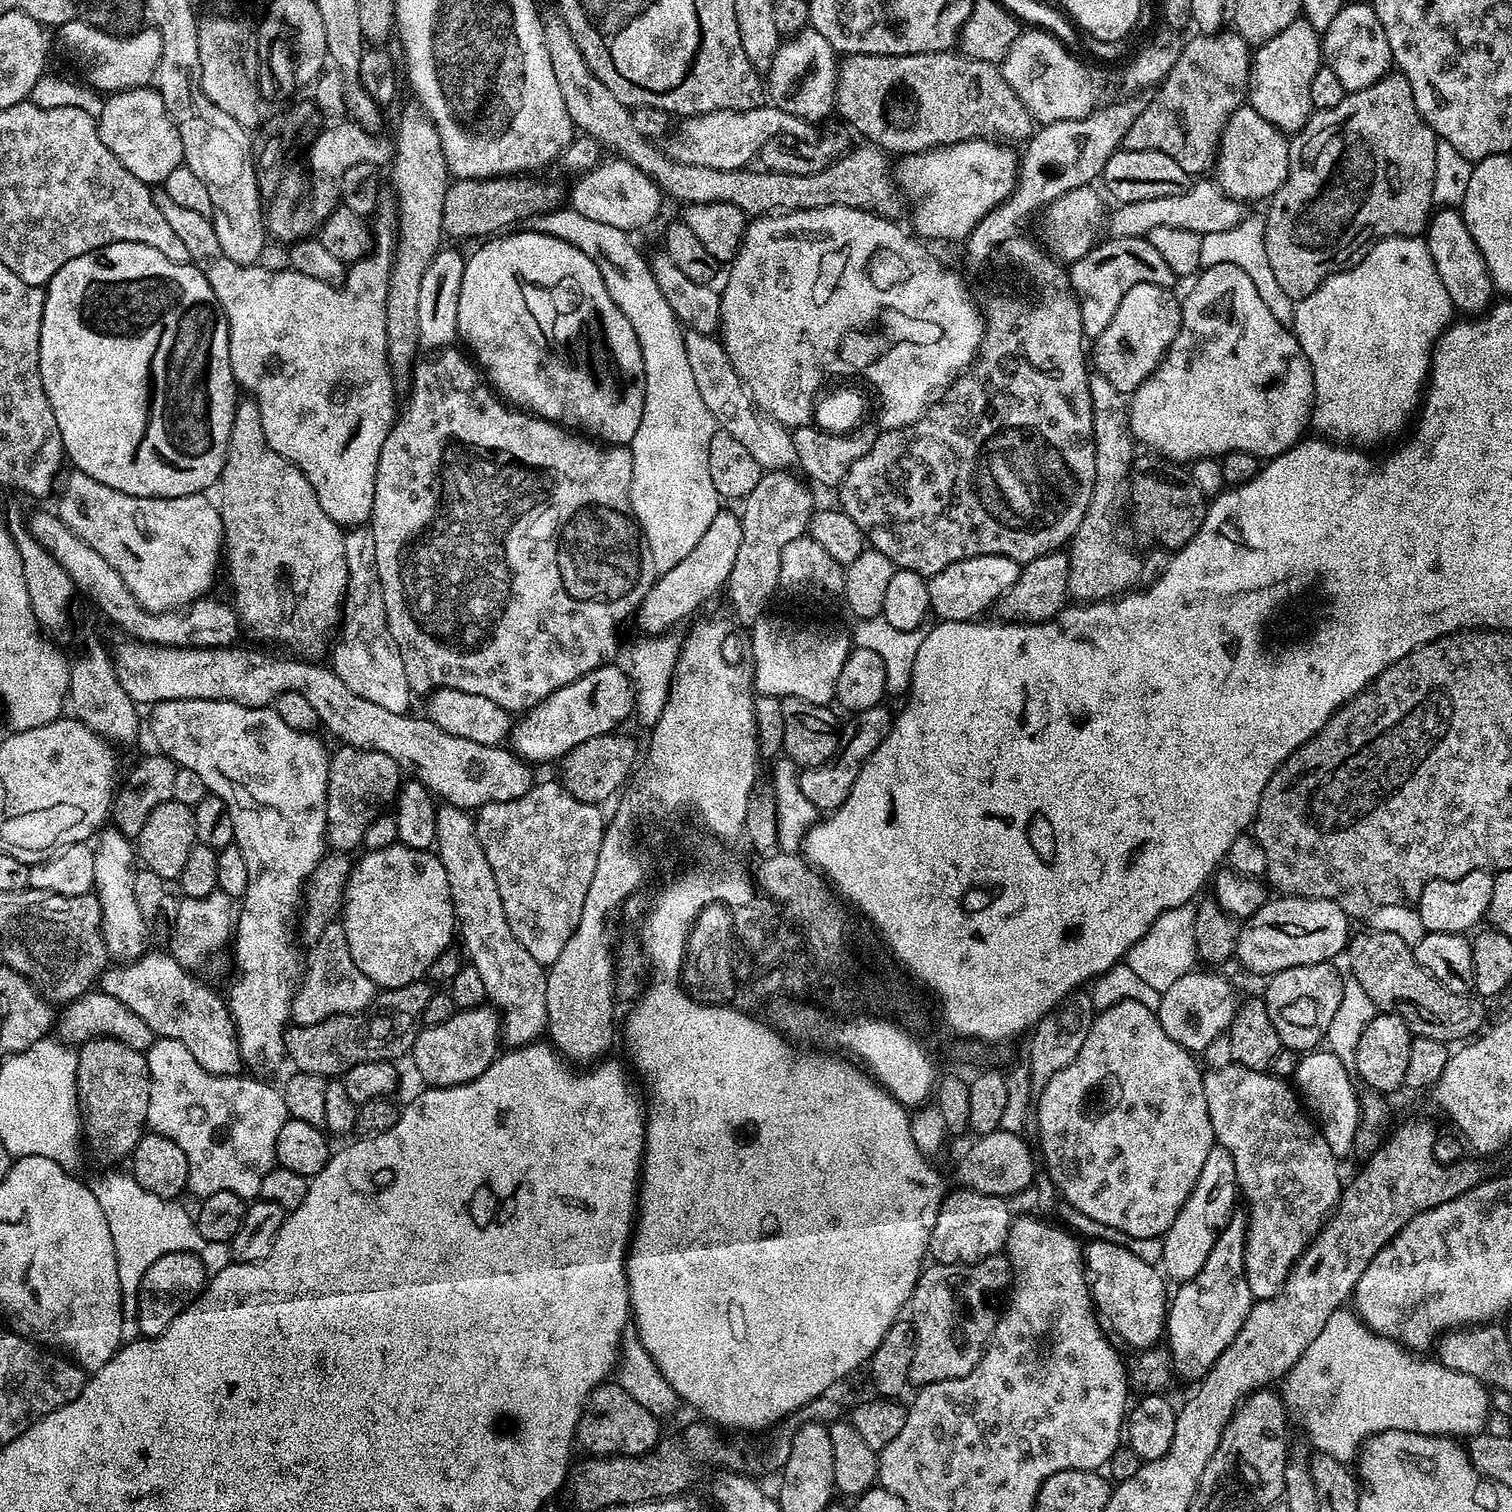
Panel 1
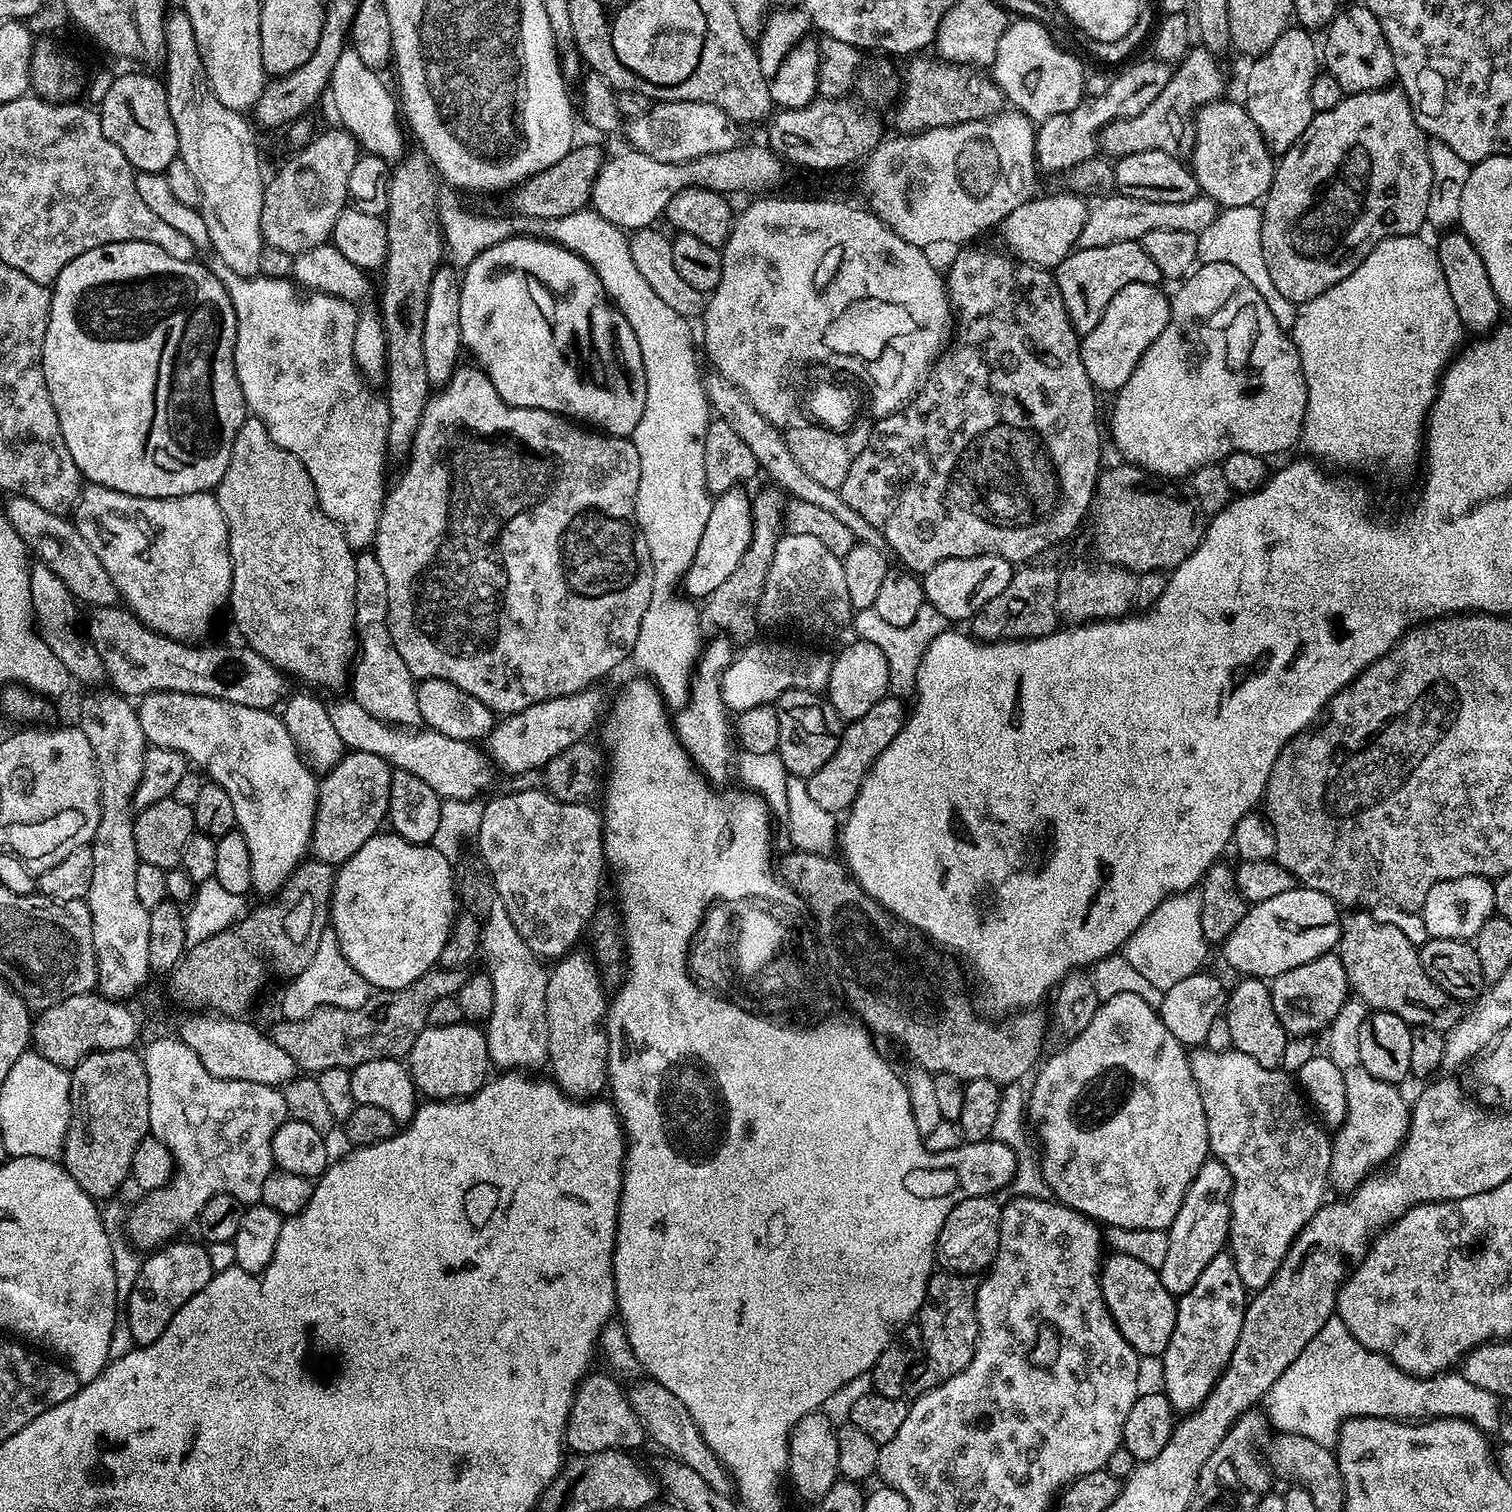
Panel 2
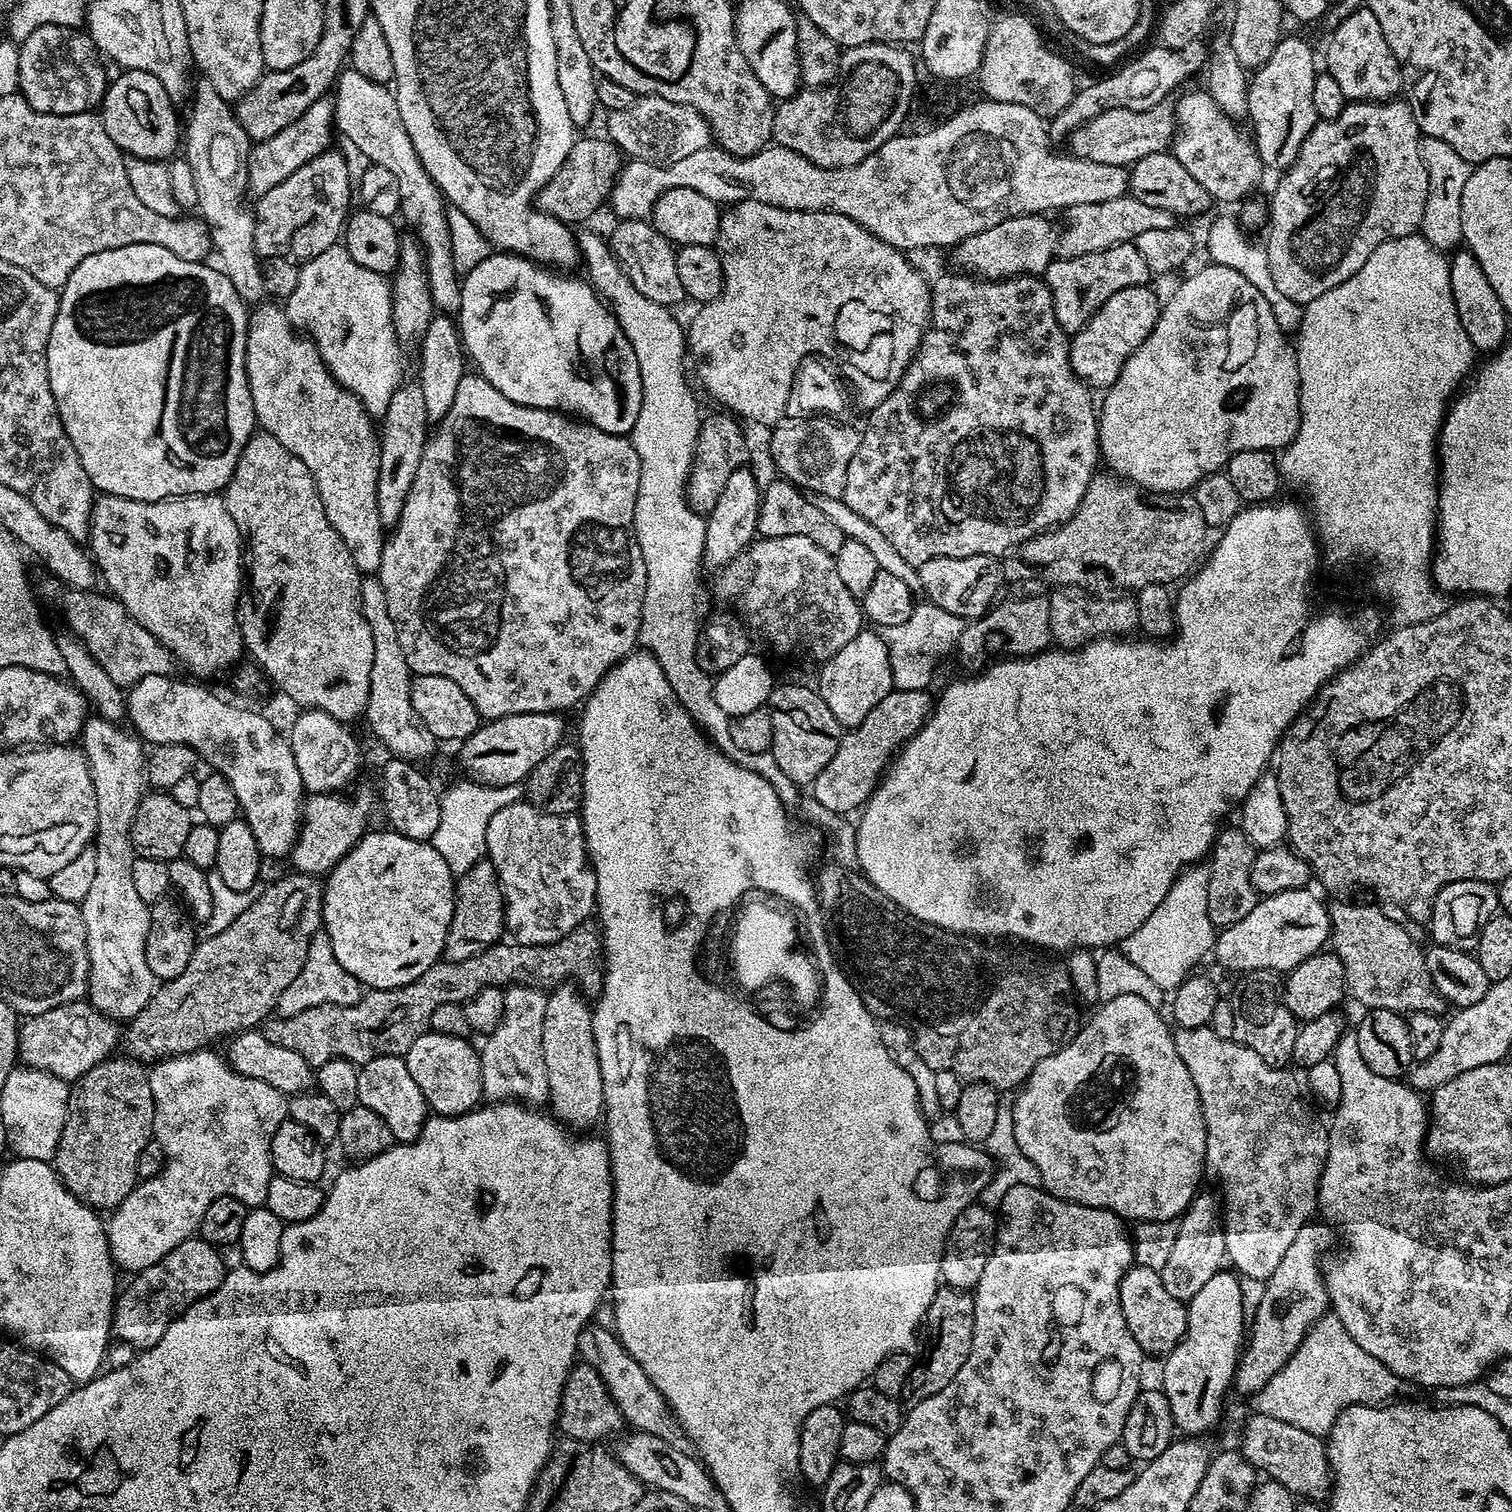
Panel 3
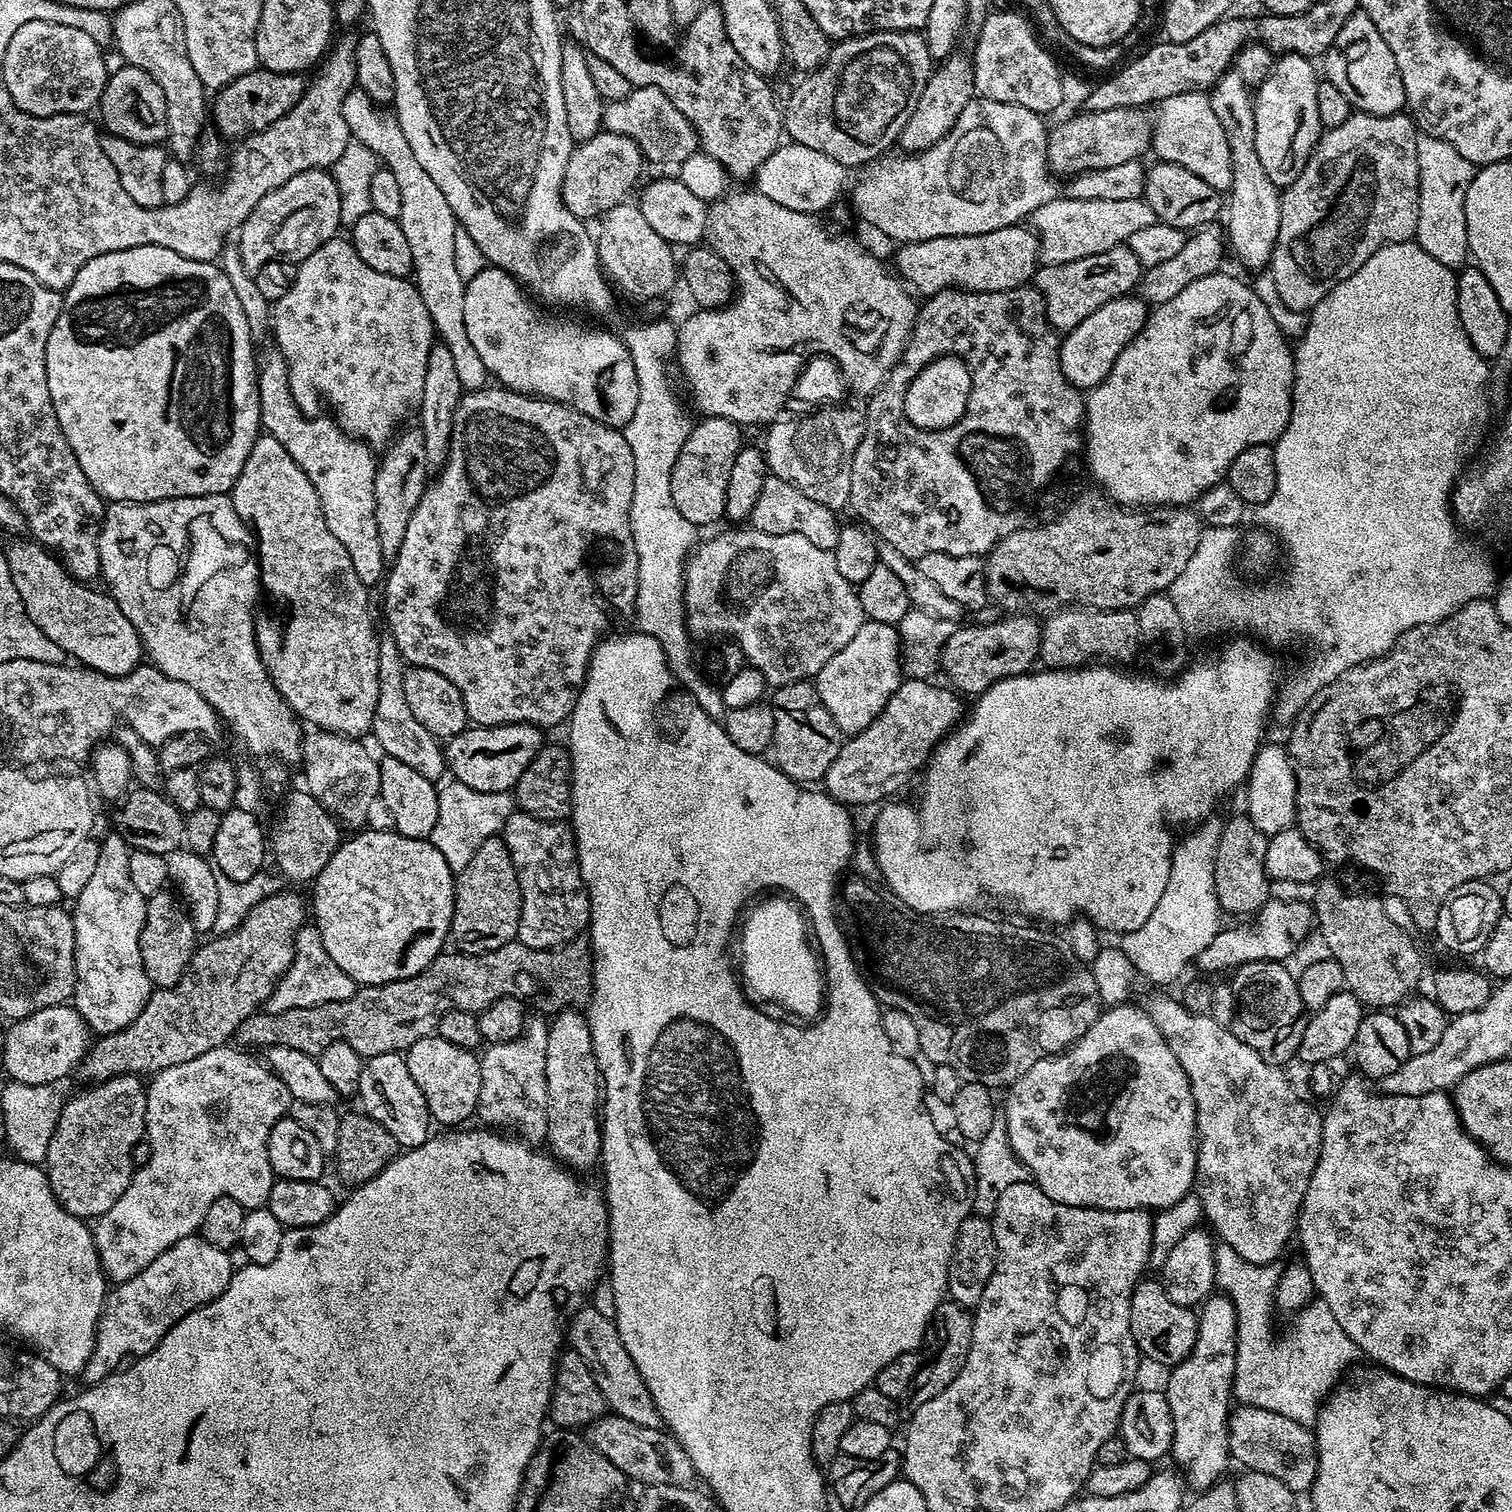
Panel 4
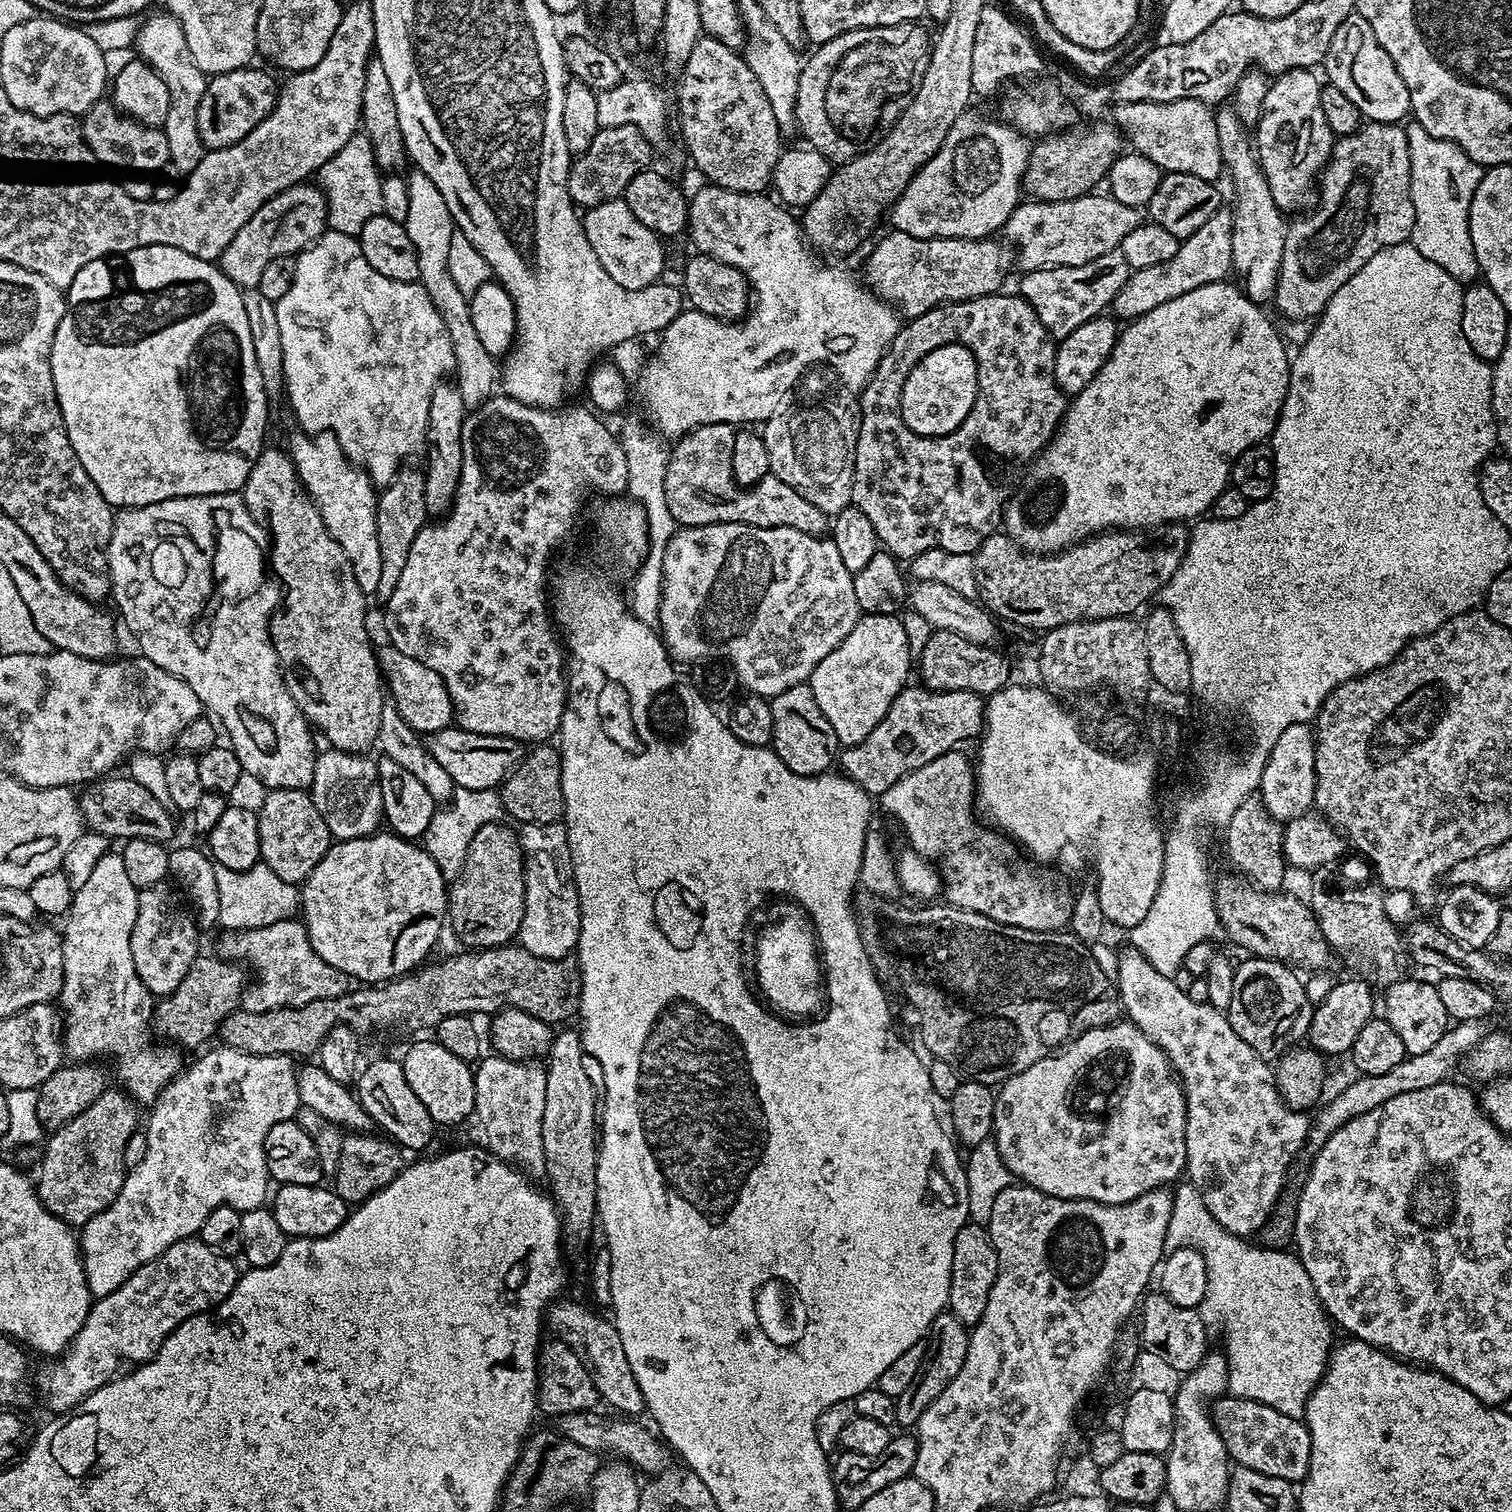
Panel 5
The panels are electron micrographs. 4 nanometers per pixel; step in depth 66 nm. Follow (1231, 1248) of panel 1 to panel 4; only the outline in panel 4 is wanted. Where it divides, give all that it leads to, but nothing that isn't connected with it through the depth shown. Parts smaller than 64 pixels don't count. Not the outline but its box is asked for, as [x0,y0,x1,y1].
[1166,1294,1236,1490]

